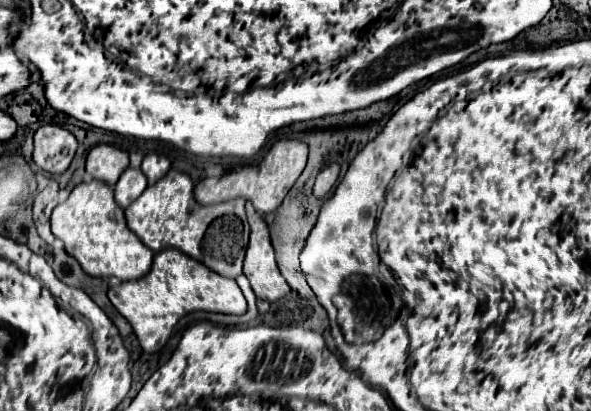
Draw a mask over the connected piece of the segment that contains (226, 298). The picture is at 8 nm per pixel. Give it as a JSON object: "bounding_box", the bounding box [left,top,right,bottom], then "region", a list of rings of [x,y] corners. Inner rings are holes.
{"bounding_box":[108,249,246,353],"region":[[[164,249],[154,255],[154,265],[148,275],[136,281],[120,283],[108,289],[108,297],[120,315],[132,325],[140,347],[148,353],[160,351],[172,335],[174,325],[190,311],[212,313],[246,313],[246,299],[234,279],[210,271],[200,261],[184,255],[178,249]]]}

